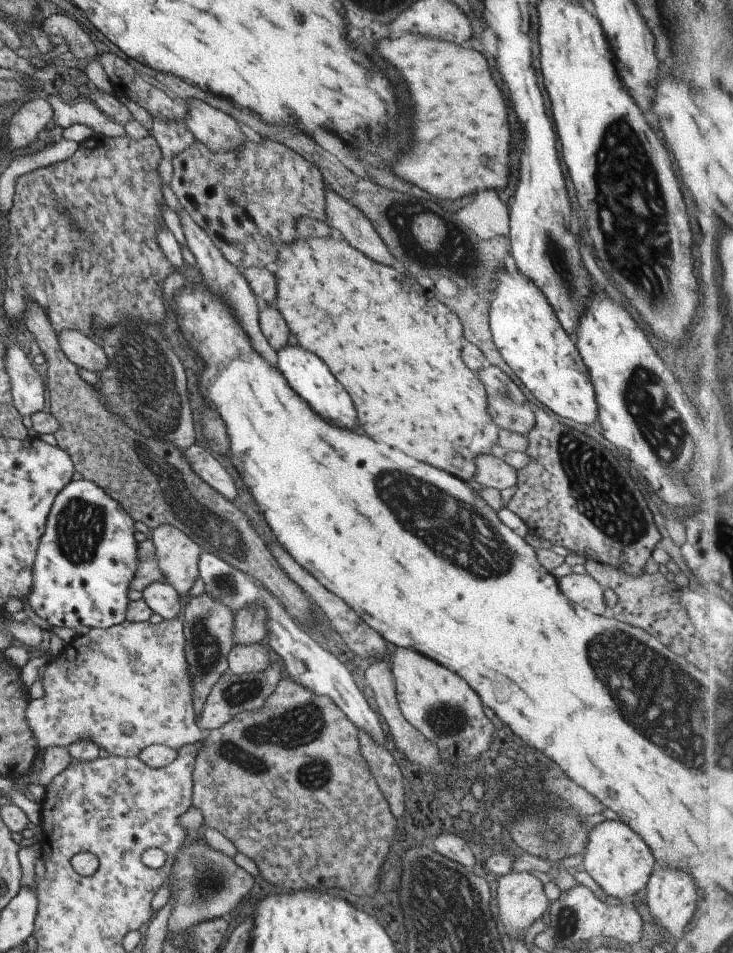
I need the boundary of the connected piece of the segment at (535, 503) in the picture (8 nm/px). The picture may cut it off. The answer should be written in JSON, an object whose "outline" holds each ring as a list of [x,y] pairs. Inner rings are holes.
{"outline":[[[534,408],[535,410],[535,427],[526,435],[529,445],[525,450],[528,455],[530,462],[526,465],[526,468],[517,471],[517,483],[516,483],[516,493],[512,496],[510,503],[507,508],[512,510],[518,518],[521,518],[528,526],[530,534],[536,534],[536,536],[542,536],[546,540],[550,540],[554,545],[562,545],[562,548],[569,549],[569,552],[581,553],[582,556],[587,558],[596,558],[598,561],[606,561],[614,563],[614,567],[618,570],[624,570],[626,573],[632,575],[642,574],[642,568],[648,562],[648,558],[652,556],[653,550],[656,544],[661,541],[661,534],[654,519],[652,518],[652,512],[648,509],[646,500],[642,495],[642,492],[636,488],[634,480],[630,478],[630,474],[620,466],[620,462],[614,458],[614,454],[610,450],[606,450],[602,444],[598,444],[596,440],[588,438],[586,434],[578,432],[578,430],[568,427],[567,425],[560,424],[539,408]]]}

